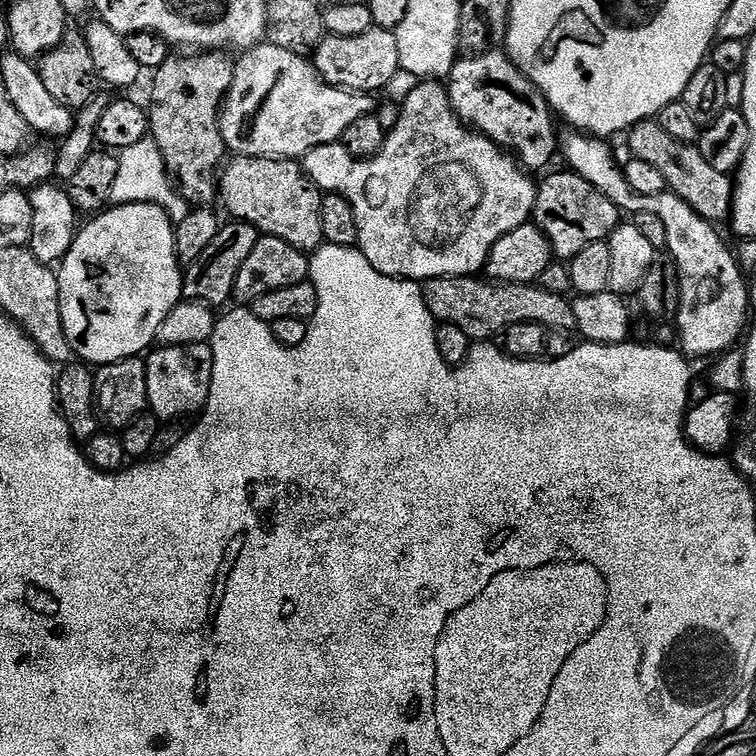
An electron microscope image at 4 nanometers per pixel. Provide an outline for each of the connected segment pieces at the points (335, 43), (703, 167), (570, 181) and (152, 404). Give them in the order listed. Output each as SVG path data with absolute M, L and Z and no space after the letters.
M373 27L366 34L354 38L325 35L316 45L314 67L319 76L336 88L347 88L349 92L376 94L400 72L398 42L395 31Z
M644 120L629 128L626 133L631 155L642 162L650 162L658 174L662 174L667 191L674 193L686 206L693 208L702 218L713 222L727 221L732 211L733 177L719 173L710 166L700 153L696 144L683 144L676 138L670 138L666 130L655 120Z
M549 171L543 181L539 181L532 220L546 234L552 243L552 255L564 262L571 262L586 246L607 238L622 223L622 213L606 194L602 194L586 178L577 172Z
M207 343L165 344L149 351L146 356L146 390L151 415L161 422L180 422L185 419L183 416L195 417L203 412L210 394L213 370L212 349Z

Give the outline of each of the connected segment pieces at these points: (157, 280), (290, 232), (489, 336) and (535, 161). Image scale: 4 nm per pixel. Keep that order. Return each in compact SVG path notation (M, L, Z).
M117 204L107 210L101 211L101 216L94 217L77 236L71 237L70 250L66 254L66 258L61 260L58 265L62 326L66 330L66 338L70 342L73 353L89 366L113 364L131 356L147 353L157 343L159 328L166 320L167 315L180 304L184 294L184 272L180 259L176 256L176 230L167 213L158 205L152 204Z
M236 156L223 165L218 176L218 200L229 212L233 221L254 226L257 232L265 236L282 238L290 242L299 252L311 254L325 243L322 234L322 193L305 174L303 167L296 160L271 160L253 156Z
M443 276L423 281L424 301L440 324L453 324L473 342L488 342L515 324L541 324L556 332L575 329L572 300L534 284L498 284L476 276Z
M507 51L478 52L457 59L446 87L450 106L463 124L507 150L525 169L549 167L552 155L558 152L557 121L548 99L514 66Z

